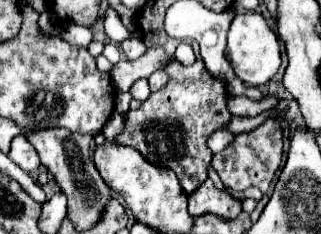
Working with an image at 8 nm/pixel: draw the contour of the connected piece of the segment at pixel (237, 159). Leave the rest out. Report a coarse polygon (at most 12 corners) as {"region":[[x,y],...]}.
{"region":[[270,117],[212,155],[230,189],[268,191],[282,161]]}

